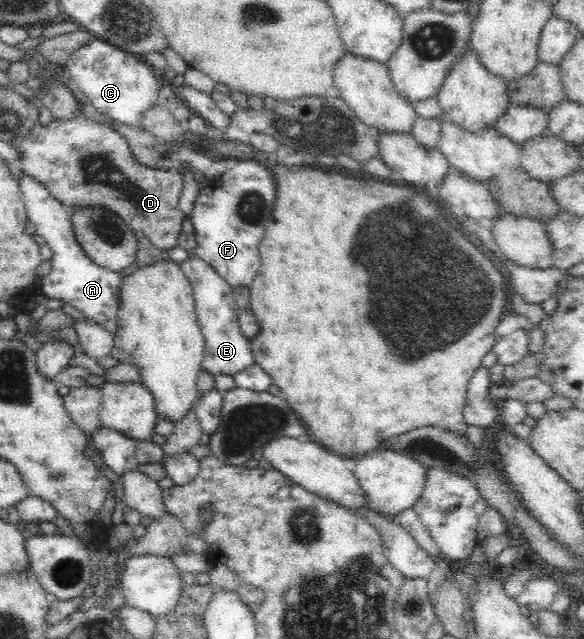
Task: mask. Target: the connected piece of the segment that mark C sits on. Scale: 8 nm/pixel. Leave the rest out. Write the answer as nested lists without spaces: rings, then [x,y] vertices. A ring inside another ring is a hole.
[[[90,39],[68,57],[65,65],[70,70],[70,80],[84,93],[84,102],[95,116],[106,116],[126,126],[142,127],[145,113],[157,104],[160,81],[154,74],[155,69],[144,59],[115,48],[104,40]],[[98,59],[104,61],[102,73],[94,71],[94,63]]]

